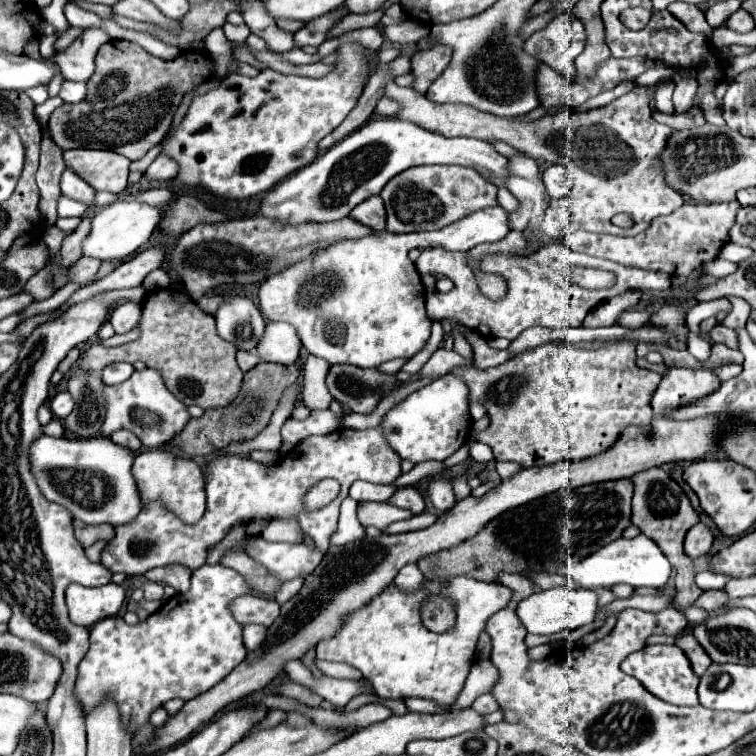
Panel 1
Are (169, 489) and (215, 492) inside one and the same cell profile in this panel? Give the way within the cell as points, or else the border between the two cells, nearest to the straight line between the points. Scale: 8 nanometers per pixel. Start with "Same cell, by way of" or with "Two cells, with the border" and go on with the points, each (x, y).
Two cells, with the border (143, 505), (160, 499), (168, 510), (171, 510), (186, 524), (195, 524), (202, 518), (206, 509), (205, 482), (202, 469)

